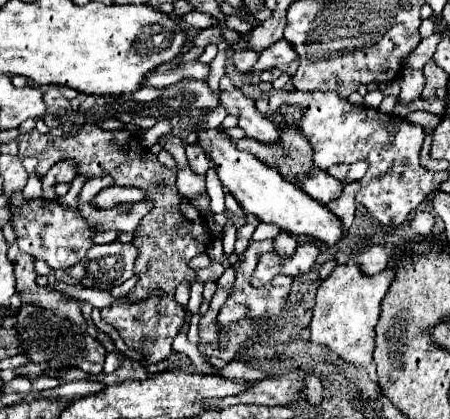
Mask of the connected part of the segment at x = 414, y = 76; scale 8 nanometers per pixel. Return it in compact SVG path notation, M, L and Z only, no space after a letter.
M404 69L398 83L402 87L402 93L398 95L398 103L408 105L408 103L420 99L420 93L422 93L422 87L424 87L424 75L422 75L422 71Z

